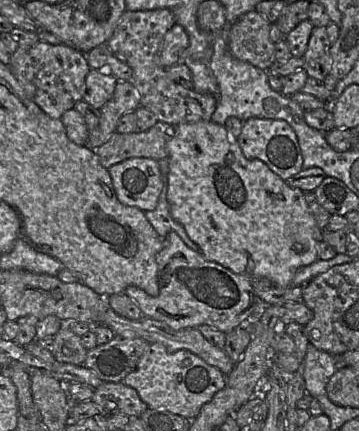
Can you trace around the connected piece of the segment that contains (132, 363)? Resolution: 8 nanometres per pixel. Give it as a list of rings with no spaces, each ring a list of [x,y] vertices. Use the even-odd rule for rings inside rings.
[[[115,335],[110,342],[88,350],[83,365],[92,369],[104,382],[123,382],[124,377],[136,368],[141,355],[149,344],[142,338],[126,338]]]

